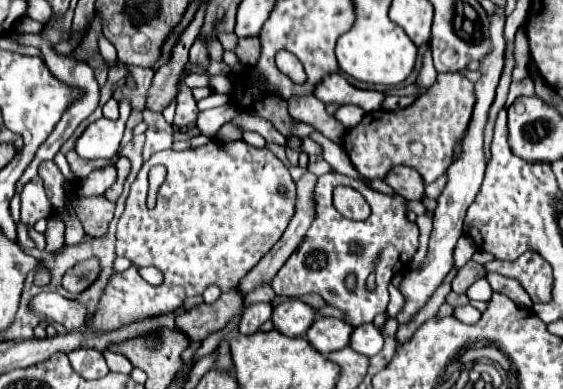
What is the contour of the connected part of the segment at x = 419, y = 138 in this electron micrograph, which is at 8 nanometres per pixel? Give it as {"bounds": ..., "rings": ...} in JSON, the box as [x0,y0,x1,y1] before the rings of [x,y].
{"bounds":[343,72,475,184],"rings":[[[449,72],[449,74],[437,74],[435,84],[423,94],[419,96],[411,106],[407,108],[399,108],[399,110],[375,110],[363,116],[361,124],[347,130],[345,138],[343,138],[343,148],[349,154],[353,166],[365,176],[365,178],[379,178],[383,180],[385,172],[393,166],[409,166],[415,168],[421,178],[423,184],[431,184],[433,180],[437,180],[441,174],[447,172],[447,168],[451,166],[451,154],[453,154],[453,146],[455,142],[463,136],[469,120],[471,120],[471,112],[475,106],[475,90],[473,90],[473,82],[467,80],[463,74],[459,72]]]}

